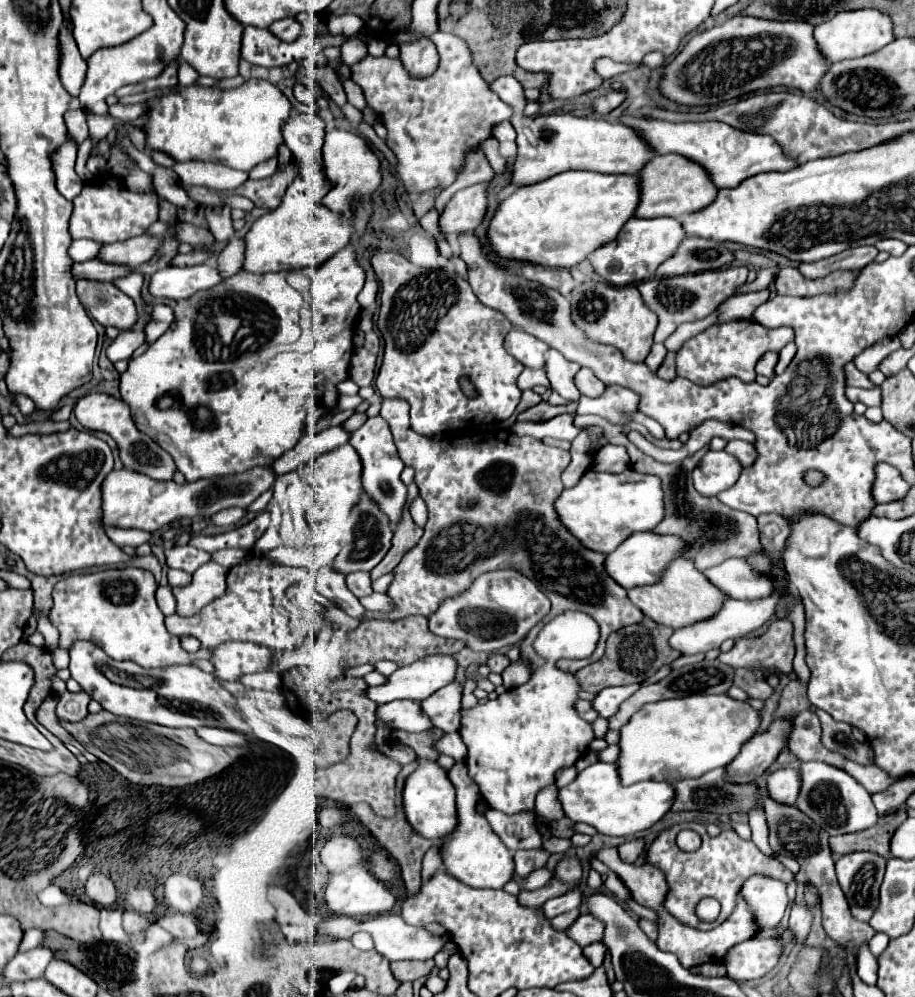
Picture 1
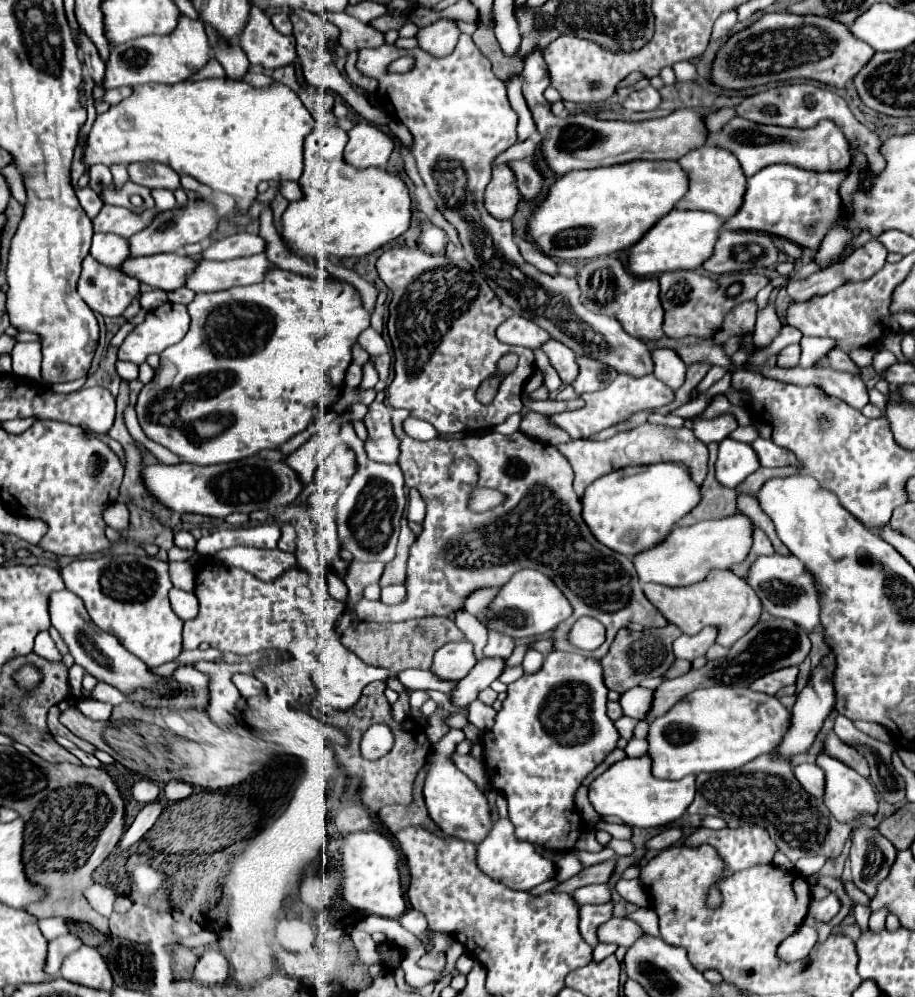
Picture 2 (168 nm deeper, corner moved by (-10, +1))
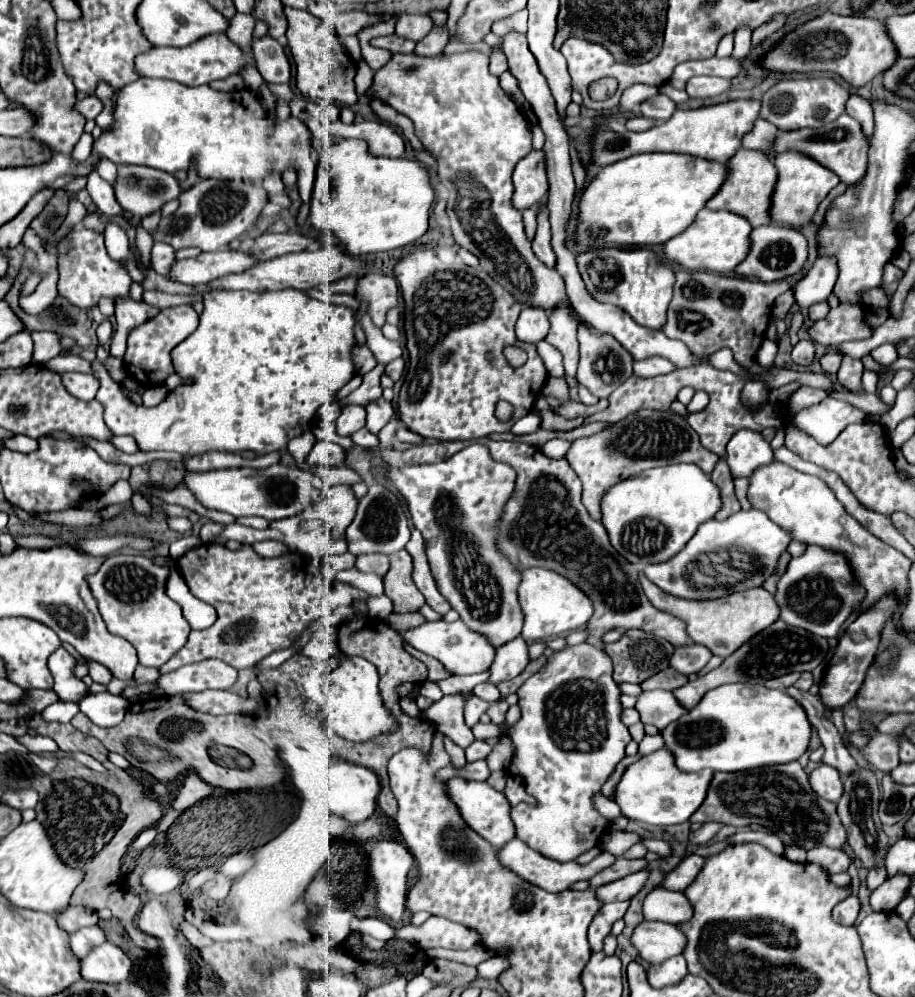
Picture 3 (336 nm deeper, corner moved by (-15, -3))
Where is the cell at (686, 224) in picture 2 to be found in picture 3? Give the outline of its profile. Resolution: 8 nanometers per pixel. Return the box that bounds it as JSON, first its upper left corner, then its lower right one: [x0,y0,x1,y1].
[664,210,750,274]

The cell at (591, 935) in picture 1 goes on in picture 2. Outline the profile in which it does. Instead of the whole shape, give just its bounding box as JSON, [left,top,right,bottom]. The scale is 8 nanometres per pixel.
[599,918,645,946]

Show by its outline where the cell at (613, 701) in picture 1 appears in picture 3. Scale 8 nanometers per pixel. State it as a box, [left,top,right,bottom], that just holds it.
[636,690,686,730]

